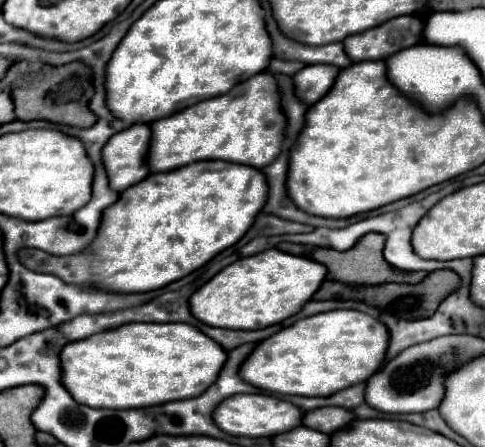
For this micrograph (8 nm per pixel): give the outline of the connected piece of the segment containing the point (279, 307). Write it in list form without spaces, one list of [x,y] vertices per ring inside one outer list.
[[[267,249],[231,263],[207,281],[189,299],[191,313],[211,327],[265,329],[297,315],[321,287],[325,273],[327,269],[317,261],[289,255],[279,249]]]

